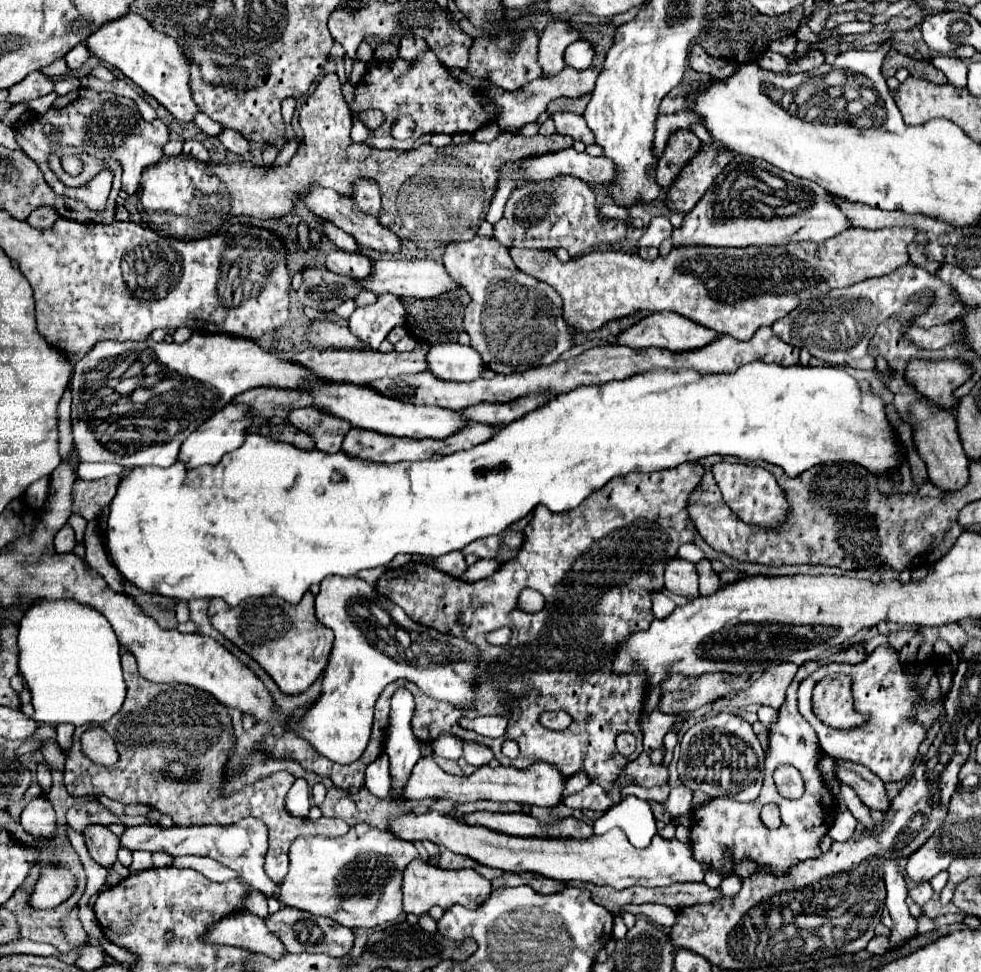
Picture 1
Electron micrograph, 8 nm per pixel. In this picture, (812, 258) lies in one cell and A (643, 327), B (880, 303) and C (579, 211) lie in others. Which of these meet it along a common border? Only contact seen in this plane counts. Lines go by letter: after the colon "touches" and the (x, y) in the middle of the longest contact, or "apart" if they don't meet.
A: touches (689, 319)
B: touches (839, 288)
C: touches (531, 248)

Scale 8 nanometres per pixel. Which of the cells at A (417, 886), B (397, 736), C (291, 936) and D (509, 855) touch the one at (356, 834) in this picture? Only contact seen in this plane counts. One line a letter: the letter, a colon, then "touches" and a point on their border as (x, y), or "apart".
A: touches (401, 881)
B: apart
C: touches (318, 915)
D: touches (399, 837)

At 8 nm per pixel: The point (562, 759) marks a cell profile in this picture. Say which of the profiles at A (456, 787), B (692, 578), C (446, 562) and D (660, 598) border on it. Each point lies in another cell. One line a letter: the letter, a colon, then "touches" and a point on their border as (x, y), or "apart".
A: touches (536, 761)
B: touches (668, 563)
C: touches (436, 569)
D: touches (652, 607)

